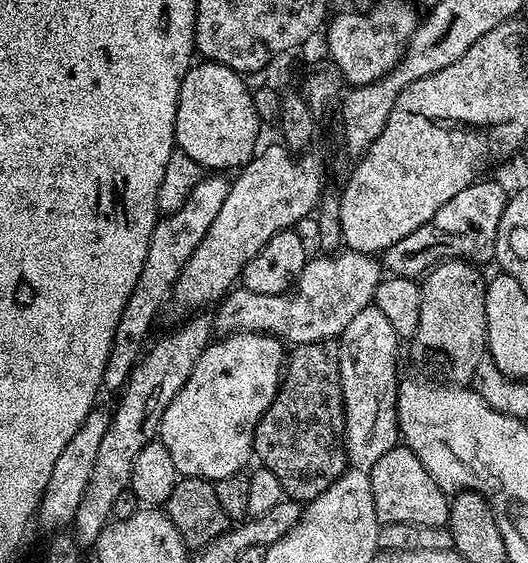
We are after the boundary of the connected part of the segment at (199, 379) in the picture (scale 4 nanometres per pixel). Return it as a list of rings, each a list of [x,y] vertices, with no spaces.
[[[235,332],[208,344],[159,423],[157,439],[169,450],[176,473],[212,482],[240,475],[255,451],[257,422],[278,394],[284,371],[285,344],[277,336]]]

